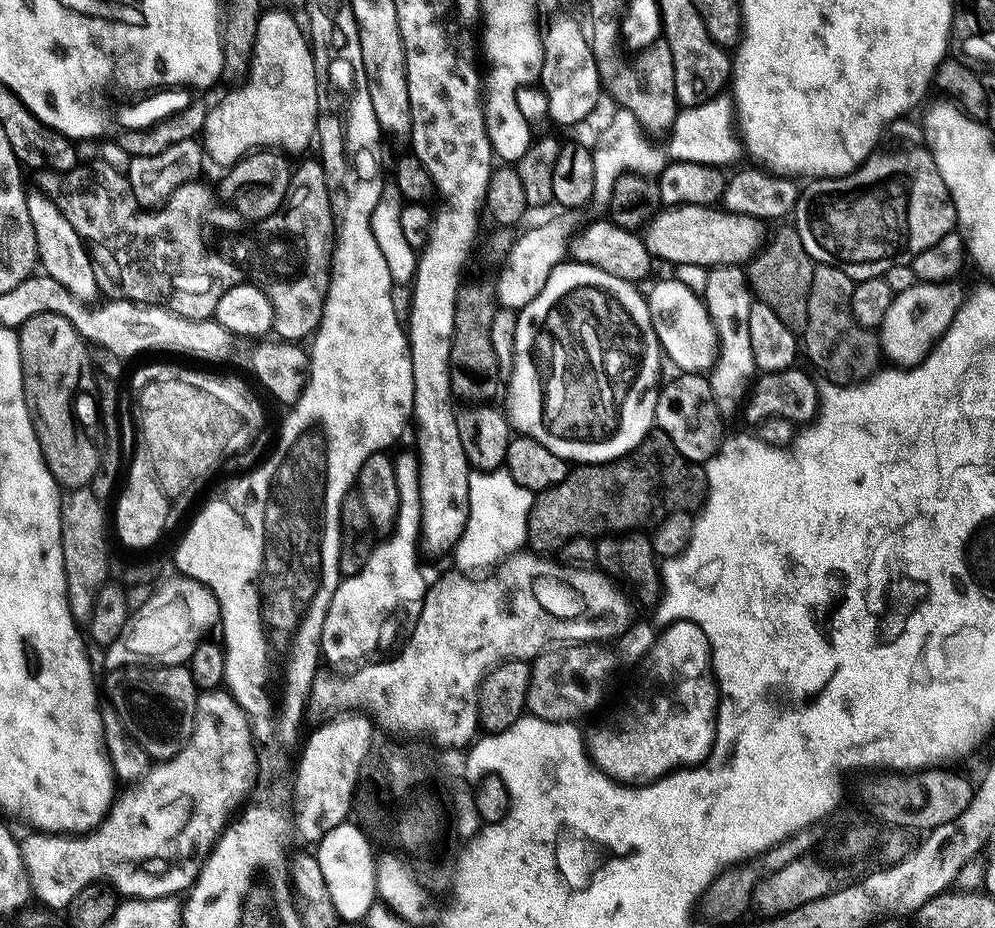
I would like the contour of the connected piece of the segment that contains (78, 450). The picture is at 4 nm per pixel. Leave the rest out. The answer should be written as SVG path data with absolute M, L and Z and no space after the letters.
M49 312L34 314L20 325L18 335L24 401L42 458L61 489L89 487L100 465L98 444L80 429L78 414L68 412L68 396L72 396L72 384L76 384L76 360L80 360L80 345L85 341L66 318Z

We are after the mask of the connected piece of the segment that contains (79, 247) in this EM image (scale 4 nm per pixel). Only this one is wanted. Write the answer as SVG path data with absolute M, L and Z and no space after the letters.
M29 195L28 213L30 222L34 226L38 260L43 271L50 278L62 282L62 286L66 286L66 290L70 290L74 298L83 302L92 302L90 300L98 296L98 269L93 264L84 241L74 230L72 223L64 217L64 213L52 203L47 195Z

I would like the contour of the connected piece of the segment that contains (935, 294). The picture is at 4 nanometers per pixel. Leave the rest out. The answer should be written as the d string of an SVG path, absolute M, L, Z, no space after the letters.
M917 282L910 290L902 290L893 295L890 310L880 323L878 339L883 355L893 360L896 366L915 366L925 360L933 346L944 336L944 331L952 324L962 303L962 292L947 284L925 284Z

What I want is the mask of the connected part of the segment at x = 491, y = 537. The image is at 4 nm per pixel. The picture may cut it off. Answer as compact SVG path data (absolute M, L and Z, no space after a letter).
M480 470L468 481L468 525L456 542L454 557L460 564L469 564L472 568L480 568L483 564L495 565L505 556L523 547L524 539L529 539L528 515L532 509L533 493L526 491L506 470Z

